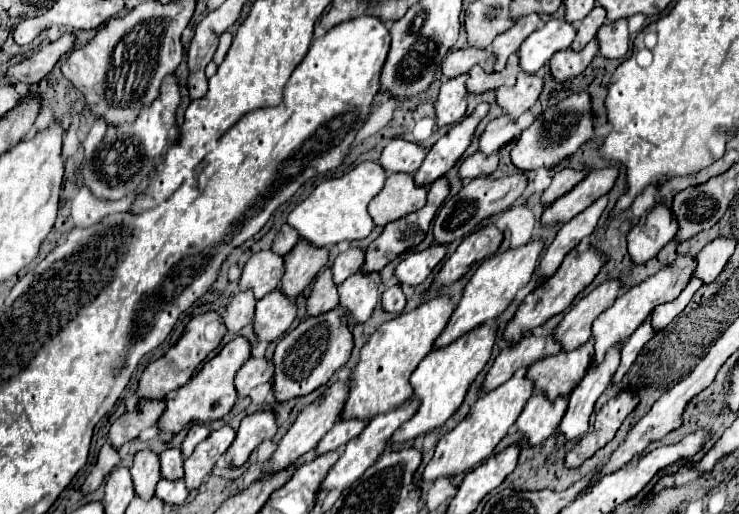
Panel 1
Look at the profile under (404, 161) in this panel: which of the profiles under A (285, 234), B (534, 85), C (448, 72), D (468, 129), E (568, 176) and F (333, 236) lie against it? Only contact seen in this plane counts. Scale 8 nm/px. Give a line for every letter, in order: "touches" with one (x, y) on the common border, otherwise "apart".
A: apart
B: apart
C: apart
D: touches (420, 165)
E: apart
F: touches (382, 167)

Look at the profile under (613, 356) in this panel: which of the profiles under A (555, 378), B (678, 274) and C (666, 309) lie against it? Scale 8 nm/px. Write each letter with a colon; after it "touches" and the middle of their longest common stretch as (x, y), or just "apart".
A: touches (580, 379)
B: touches (607, 350)
C: apart

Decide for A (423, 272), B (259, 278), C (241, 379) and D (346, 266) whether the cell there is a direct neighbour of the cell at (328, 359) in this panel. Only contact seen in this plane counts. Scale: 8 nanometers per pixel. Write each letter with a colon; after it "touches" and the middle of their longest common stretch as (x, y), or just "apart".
A: apart
B: apart
C: touches (273, 370)
D: apart

